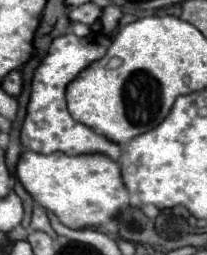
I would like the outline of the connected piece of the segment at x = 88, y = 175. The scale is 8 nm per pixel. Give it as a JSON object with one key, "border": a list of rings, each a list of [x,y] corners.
{"border":[[[24,150],[16,164],[16,178],[36,204],[54,212],[64,226],[74,230],[96,228],[98,224],[112,220],[118,210],[130,204],[118,162],[102,154],[66,156],[64,152],[38,154]]]}

